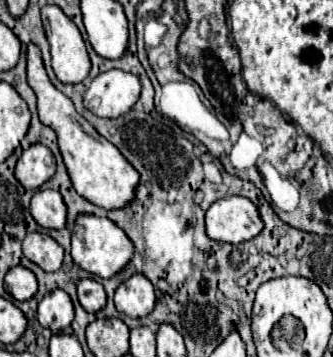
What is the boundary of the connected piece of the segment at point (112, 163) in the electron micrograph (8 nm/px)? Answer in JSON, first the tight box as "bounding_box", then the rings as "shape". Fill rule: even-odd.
{"bounding_box":[27,42,139,210],"shape":[[[33,42],[27,44],[27,82],[37,96],[39,120],[45,126],[53,128],[57,134],[59,150],[77,194],[105,210],[125,206],[127,200],[135,196],[135,184],[139,182],[139,174],[131,168],[131,164],[127,164],[123,154],[109,140],[105,140],[91,124],[85,122],[81,114],[77,114],[73,102],[51,84],[43,68],[41,52]]]}

